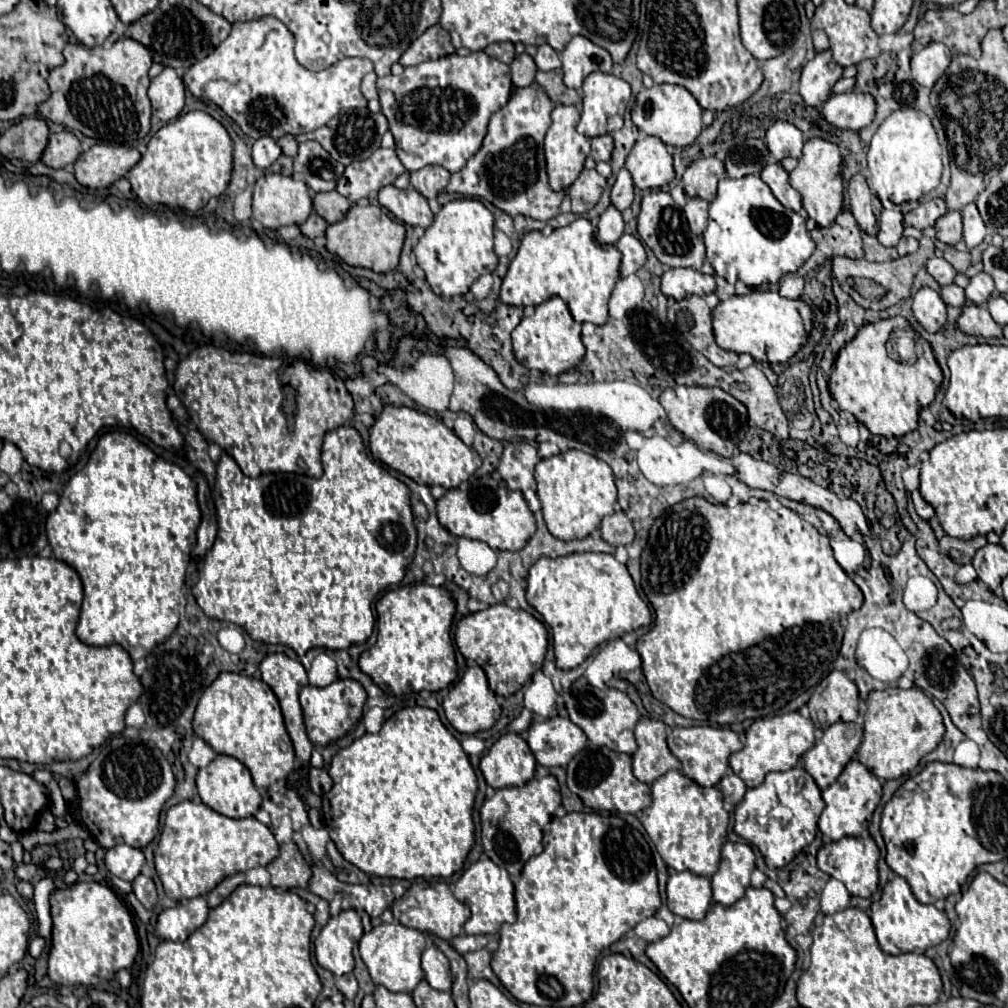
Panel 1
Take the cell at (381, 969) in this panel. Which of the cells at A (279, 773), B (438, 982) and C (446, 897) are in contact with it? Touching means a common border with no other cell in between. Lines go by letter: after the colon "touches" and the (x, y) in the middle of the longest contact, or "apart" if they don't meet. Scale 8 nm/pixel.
A: apart
B: touches (420, 961)
C: touches (411, 927)

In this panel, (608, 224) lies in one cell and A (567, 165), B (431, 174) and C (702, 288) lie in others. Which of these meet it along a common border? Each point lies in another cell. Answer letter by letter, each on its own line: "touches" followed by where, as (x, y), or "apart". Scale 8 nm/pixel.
A: apart
B: apart
C: apart

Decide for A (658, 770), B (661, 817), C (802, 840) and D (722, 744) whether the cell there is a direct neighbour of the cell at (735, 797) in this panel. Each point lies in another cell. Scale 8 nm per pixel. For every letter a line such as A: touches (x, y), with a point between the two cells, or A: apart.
A: apart
B: touches (722, 796)
C: touches (741, 799)
D: touches (723, 777)

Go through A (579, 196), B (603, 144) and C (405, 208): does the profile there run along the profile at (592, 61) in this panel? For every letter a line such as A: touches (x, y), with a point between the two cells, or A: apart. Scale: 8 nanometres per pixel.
A: apart
B: apart
C: apart

